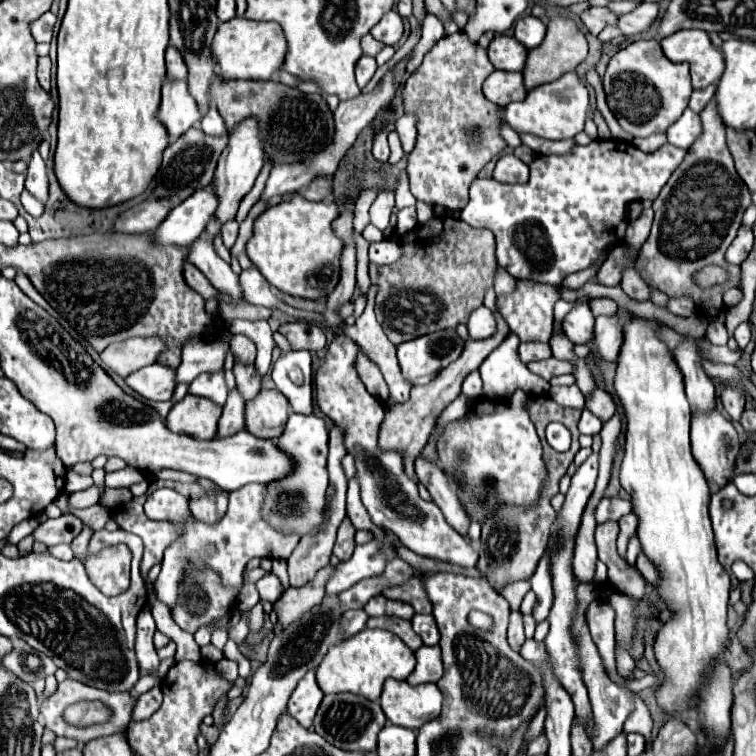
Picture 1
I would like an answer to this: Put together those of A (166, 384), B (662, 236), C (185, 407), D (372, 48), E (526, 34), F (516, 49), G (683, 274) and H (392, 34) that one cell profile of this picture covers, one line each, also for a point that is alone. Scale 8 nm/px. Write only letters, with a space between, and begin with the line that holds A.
A
B G
C
D
E
F
H

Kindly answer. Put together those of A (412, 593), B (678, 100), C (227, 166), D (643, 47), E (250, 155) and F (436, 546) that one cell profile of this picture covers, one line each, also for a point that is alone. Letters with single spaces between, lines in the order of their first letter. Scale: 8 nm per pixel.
A
B D
C E
F

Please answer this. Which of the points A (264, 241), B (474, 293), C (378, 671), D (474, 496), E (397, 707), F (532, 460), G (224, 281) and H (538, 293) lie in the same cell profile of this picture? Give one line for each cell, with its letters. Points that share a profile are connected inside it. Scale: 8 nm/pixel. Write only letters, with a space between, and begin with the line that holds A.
A
B
C
D F
E
G
H

